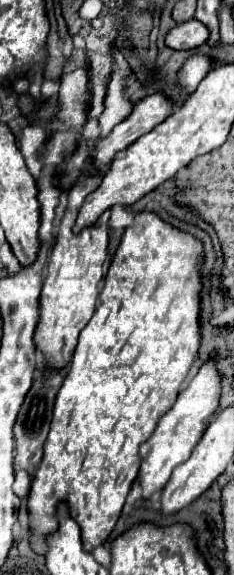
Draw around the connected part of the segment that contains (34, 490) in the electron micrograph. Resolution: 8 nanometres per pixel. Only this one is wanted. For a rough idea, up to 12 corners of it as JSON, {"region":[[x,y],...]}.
{"region":[[138,213],[56,397],[58,501],[104,543],[198,355],[204,243]]}

